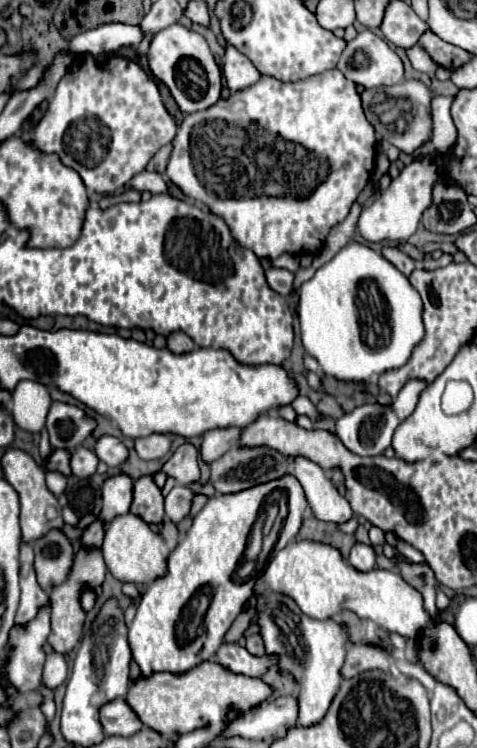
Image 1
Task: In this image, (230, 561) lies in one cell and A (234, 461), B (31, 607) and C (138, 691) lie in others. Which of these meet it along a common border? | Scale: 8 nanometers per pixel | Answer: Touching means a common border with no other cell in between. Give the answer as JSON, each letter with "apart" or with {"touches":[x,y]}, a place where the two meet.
{"A":{"touches":[252,486]},"B":"apart","C":{"touches":[175,672]}}

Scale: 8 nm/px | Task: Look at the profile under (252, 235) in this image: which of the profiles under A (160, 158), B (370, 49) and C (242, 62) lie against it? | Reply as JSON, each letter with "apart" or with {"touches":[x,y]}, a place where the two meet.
{"A":{"touches":[169,158]},"B":{"touches":[346,76]},"C":{"touches":[247,86]}}

